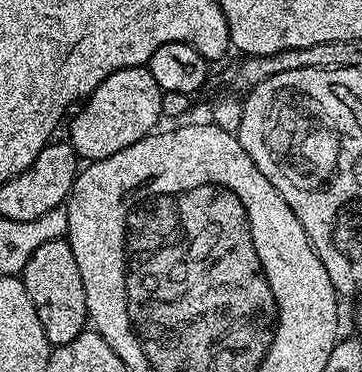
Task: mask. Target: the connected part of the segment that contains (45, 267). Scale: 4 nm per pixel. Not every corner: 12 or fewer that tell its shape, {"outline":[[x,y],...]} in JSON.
{"outline":[[66,237],[41,244],[21,277],[52,347],[88,325]]}

